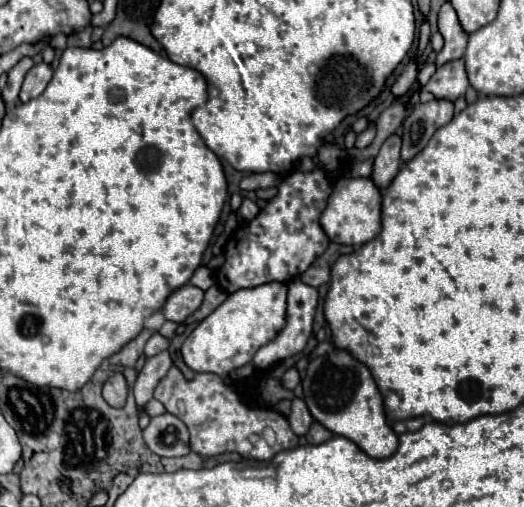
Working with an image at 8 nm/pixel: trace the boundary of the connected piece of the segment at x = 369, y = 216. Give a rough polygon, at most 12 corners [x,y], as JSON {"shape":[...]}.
{"shape":[[340,177],[320,223],[334,243],[380,233],[370,177]]}

